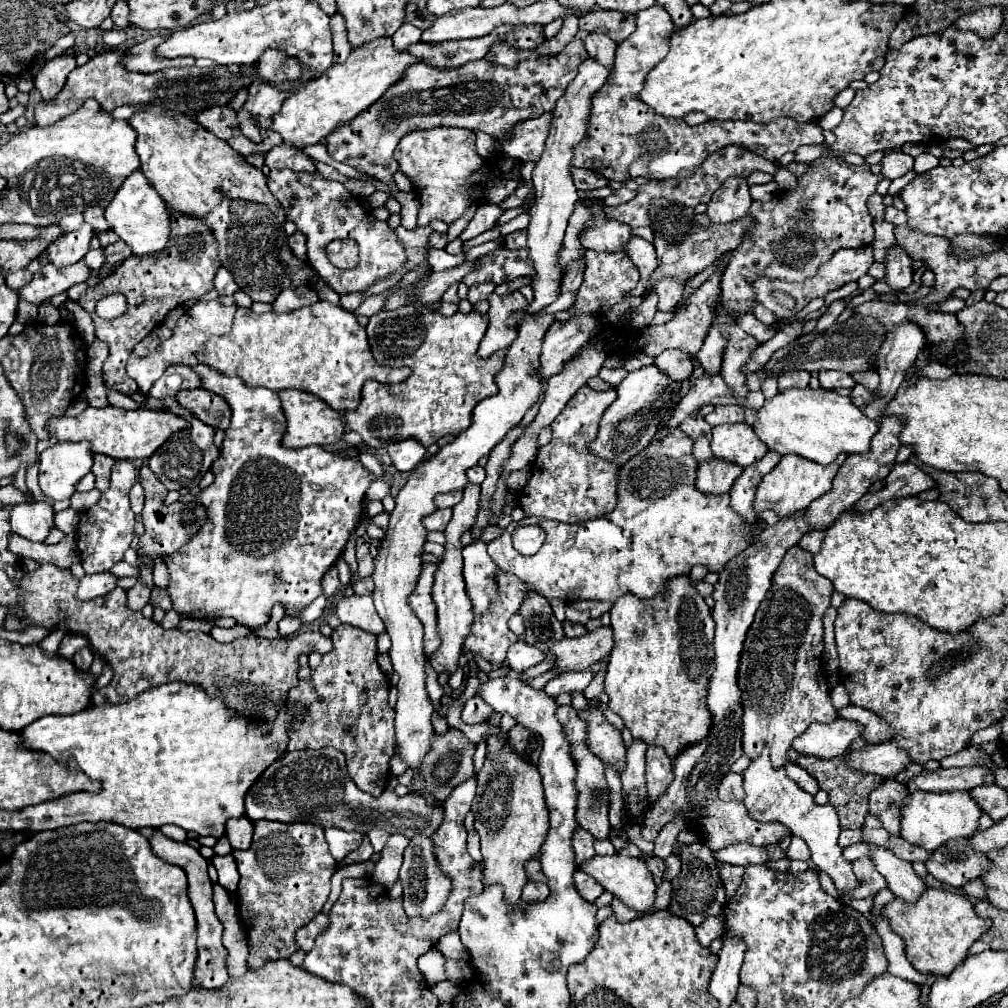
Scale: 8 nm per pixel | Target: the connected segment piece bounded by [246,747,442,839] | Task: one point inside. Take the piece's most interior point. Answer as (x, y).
(310, 786)

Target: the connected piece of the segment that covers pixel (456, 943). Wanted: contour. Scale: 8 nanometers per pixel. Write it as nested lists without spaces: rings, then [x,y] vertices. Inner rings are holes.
[[[456,931],[440,937],[440,941],[436,943],[436,949],[438,949],[444,957],[450,957],[450,959],[458,959],[458,957],[460,957],[460,959],[468,959],[468,953],[466,953],[466,949],[462,947],[460,937],[458,937]]]

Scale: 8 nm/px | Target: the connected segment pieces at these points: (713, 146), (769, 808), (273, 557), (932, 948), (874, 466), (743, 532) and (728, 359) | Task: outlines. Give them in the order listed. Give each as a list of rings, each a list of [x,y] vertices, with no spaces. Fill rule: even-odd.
[[[660,5],[642,9],[636,17],[636,31],[616,49],[614,73],[610,73],[606,85],[592,98],[588,131],[574,147],[574,167],[592,169],[610,181],[628,181],[636,177],[664,181],[670,177],[684,179],[694,175],[708,155],[728,145],[740,145],[768,161],[778,161],[784,153],[796,151],[802,145],[824,143],[822,129],[816,123],[798,123],[794,119],[776,119],[766,125],[752,121],[706,121],[690,127],[684,119],[658,117],[648,105],[642,105],[638,93],[642,91],[646,73],[666,57],[674,23]]]
[[[766,747],[762,755],[754,759],[744,773],[744,789],[746,789],[744,805],[750,817],[754,817],[756,821],[778,821],[786,825],[794,837],[800,837],[808,845],[816,869],[830,875],[840,893],[840,899],[846,899],[858,887],[858,881],[856,875],[852,873],[852,863],[842,857],[842,849],[838,847],[840,825],[836,809],[832,805],[816,805],[812,795],[804,793],[794,781],[786,777],[782,767],[780,769],[772,767],[768,751],[770,749]]]
[[[196,365],[194,371],[202,377],[202,387],[218,393],[220,397],[226,399],[226,403],[232,409],[232,423],[226,429],[226,437],[224,443],[220,447],[220,457],[212,463],[212,473],[214,473],[214,483],[210,487],[206,487],[204,491],[200,491],[198,495],[182,495],[180,501],[182,503],[198,503],[206,507],[206,523],[202,525],[202,529],[198,531],[198,535],[194,535],[186,545],[182,545],[182,549],[178,549],[178,553],[172,553],[168,559],[164,559],[166,567],[168,567],[168,585],[166,591],[172,597],[172,609],[178,613],[186,613],[194,619],[218,619],[218,617],[234,617],[238,621],[238,625],[246,625],[246,627],[260,627],[266,625],[270,621],[270,613],[272,607],[276,603],[280,603],[286,609],[286,615],[296,617],[306,605],[310,605],[320,593],[322,593],[322,585],[320,579],[322,575],[336,563],[336,559],[342,555],[346,541],[350,537],[350,533],[354,531],[356,519],[360,515],[362,509],[362,499],[366,495],[366,489],[372,483],[372,475],[362,467],[360,461],[352,461],[352,459],[342,459],[334,453],[324,451],[322,447],[314,445],[314,447],[302,447],[302,449],[286,449],[282,445],[282,437],[286,433],[286,417],[282,413],[282,403],[278,401],[278,393],[270,391],[270,389],[262,389],[262,387],[246,387],[242,385],[242,381],[238,377],[224,377],[222,373],[208,369],[206,365]]]
[[[926,889],[916,903],[894,899],[882,909],[882,915],[902,939],[904,953],[914,969],[932,977],[948,977],[966,959],[970,945],[990,929],[990,919],[978,917],[968,897],[944,889]]]
[[[882,417],[880,429],[874,435],[870,453],[858,453],[854,457],[848,457],[844,461],[844,465],[840,467],[838,475],[832,481],[832,489],[830,493],[824,493],[822,497],[818,497],[818,501],[814,501],[814,505],[810,505],[806,509],[806,521],[810,523],[810,529],[826,529],[830,523],[836,521],[836,517],[844,511],[848,511],[868,489],[870,485],[878,479],[884,479],[892,465],[896,463],[896,453],[900,449],[900,441],[898,441],[898,421],[894,421],[894,417]]]
[[[676,429],[674,433],[668,433],[666,437],[658,437],[646,447],[642,449],[642,453],[634,455],[626,465],[620,467],[620,475],[618,475],[618,503],[616,503],[616,509],[600,519],[590,519],[586,523],[576,523],[576,525],[570,525],[570,523],[556,523],[556,521],[548,521],[548,519],[540,519],[540,517],[524,517],[522,521],[512,521],[504,533],[490,541],[490,557],[496,561],[498,569],[506,571],[506,573],[512,573],[516,575],[518,579],[522,579],[532,591],[540,593],[542,597],[546,599],[562,599],[562,601],[578,601],[578,599],[594,599],[594,601],[616,601],[618,597],[622,597],[624,593],[632,593],[636,595],[638,599],[652,599],[656,597],[658,593],[662,593],[666,589],[666,583],[670,579],[674,579],[676,575],[688,575],[690,569],[694,565],[706,565],[708,571],[722,571],[726,567],[726,561],[734,559],[734,555],[742,553],[742,549],[746,549],[746,545],[750,545],[750,541],[756,541],[758,539],[758,533],[750,533],[750,529],[746,529],[746,519],[740,517],[738,513],[734,513],[734,509],[730,509],[730,495],[728,497],[706,497],[706,493],[698,493],[694,481],[696,481],[696,467],[698,463],[694,461],[694,453],[692,453],[692,445],[694,441],[690,437],[686,437],[686,433],[682,433],[680,429]],[[644,489],[650,489],[650,497],[642,497],[642,491]],[[518,525],[540,525],[544,531],[546,531],[546,539],[544,539],[544,545],[538,549],[536,555],[530,555],[530,557],[524,557],[520,555],[514,547],[512,547],[512,531],[514,527]]]
[[[724,325],[722,333],[728,337],[728,347],[724,353],[724,361],[722,361],[722,375],[726,379],[726,383],[736,391],[738,397],[746,397],[748,389],[744,383],[744,375],[742,375],[742,367],[746,365],[746,361],[750,359],[750,355],[754,353],[754,349],[760,345],[754,337],[750,337],[748,333],[744,333],[740,327],[732,325]]]

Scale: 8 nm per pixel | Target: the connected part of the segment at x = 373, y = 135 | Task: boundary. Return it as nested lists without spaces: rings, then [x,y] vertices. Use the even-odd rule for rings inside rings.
[[[580,39],[570,41],[558,55],[540,55],[536,51],[518,51],[518,69],[506,69],[502,65],[490,65],[486,59],[470,61],[454,69],[438,69],[426,63],[412,65],[404,79],[392,85],[382,99],[370,109],[358,113],[350,125],[334,129],[326,137],[328,153],[334,161],[342,161],[356,167],[398,191],[392,183],[392,175],[398,171],[398,163],[392,157],[398,141],[418,129],[432,127],[466,127],[472,131],[484,131],[492,139],[510,137],[510,129],[518,121],[540,117],[552,111],[556,101],[564,95],[568,83],[576,77],[578,65],[586,61],[588,53]]]

